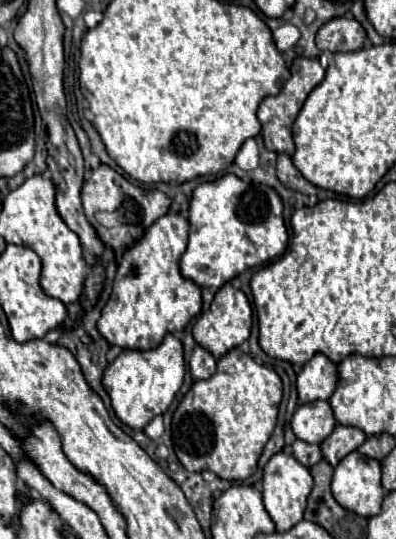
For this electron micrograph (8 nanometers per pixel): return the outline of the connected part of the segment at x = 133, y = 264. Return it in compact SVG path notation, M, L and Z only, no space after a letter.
M166 213L146 229L138 243L126 249L118 265L114 291L98 319L98 331L110 345L140 351L156 349L166 333L182 331L188 321L200 313L200 287L194 281L184 279L178 267L186 243L188 221L178 213Z

